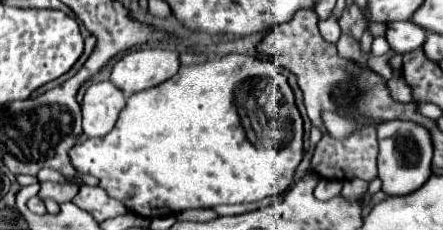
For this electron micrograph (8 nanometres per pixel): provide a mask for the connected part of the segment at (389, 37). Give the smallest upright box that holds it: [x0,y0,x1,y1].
[386,21,426,55]

